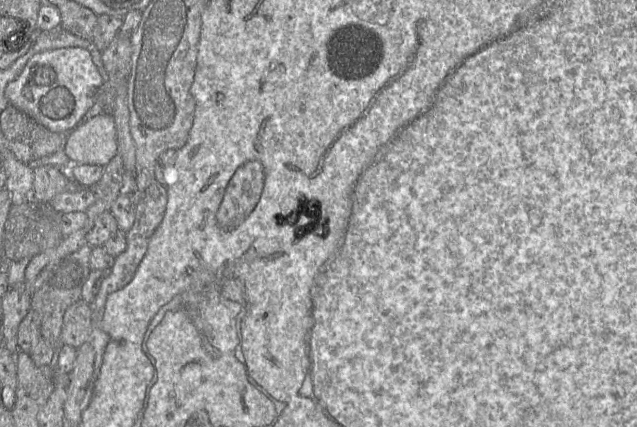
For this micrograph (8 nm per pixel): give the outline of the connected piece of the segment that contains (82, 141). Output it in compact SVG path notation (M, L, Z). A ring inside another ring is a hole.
M99 112L82 121L67 136L63 149L72 164L106 166L118 153L114 116Z

